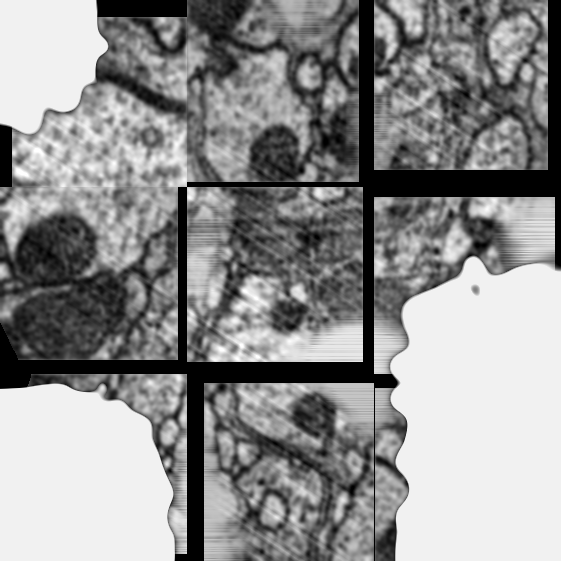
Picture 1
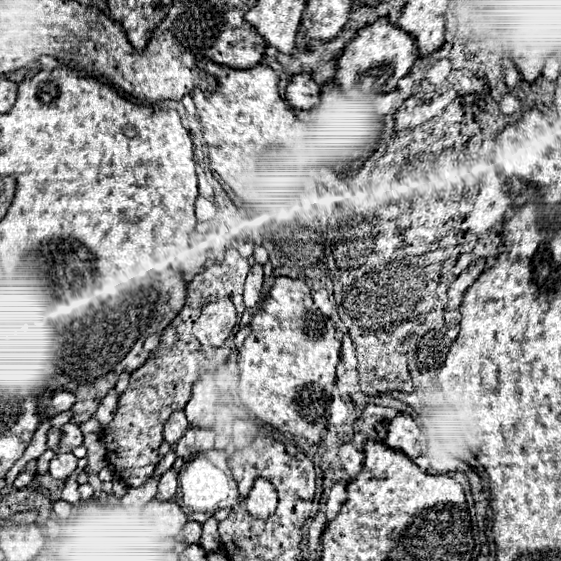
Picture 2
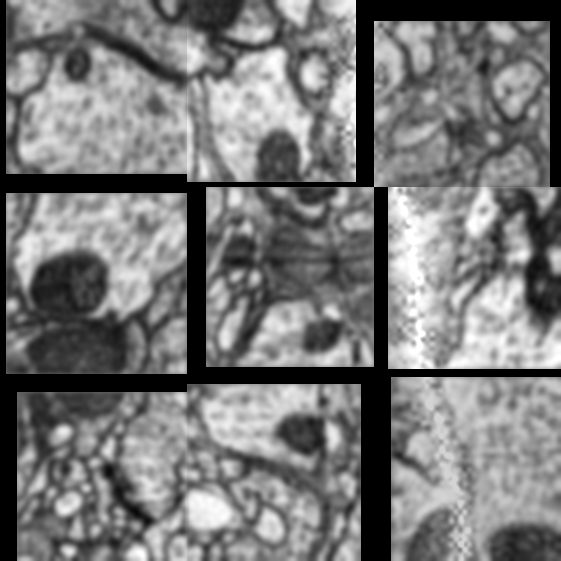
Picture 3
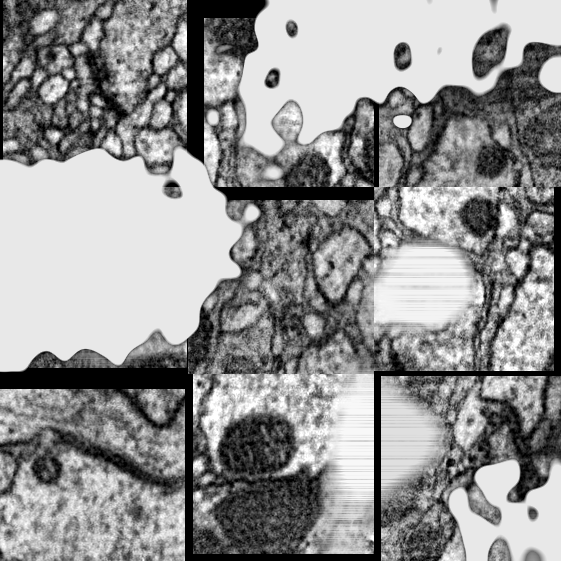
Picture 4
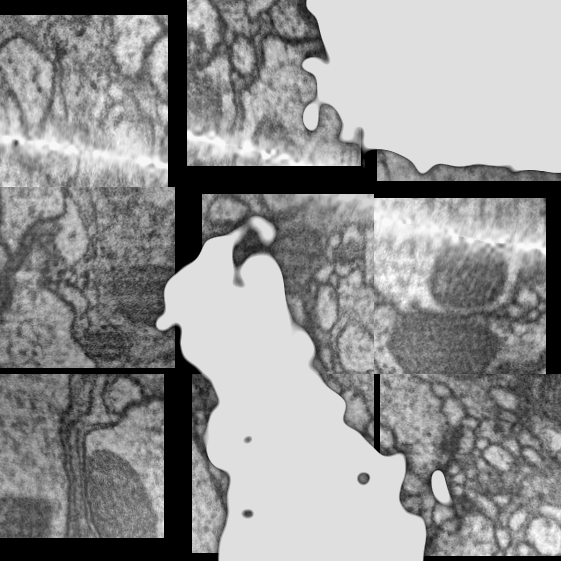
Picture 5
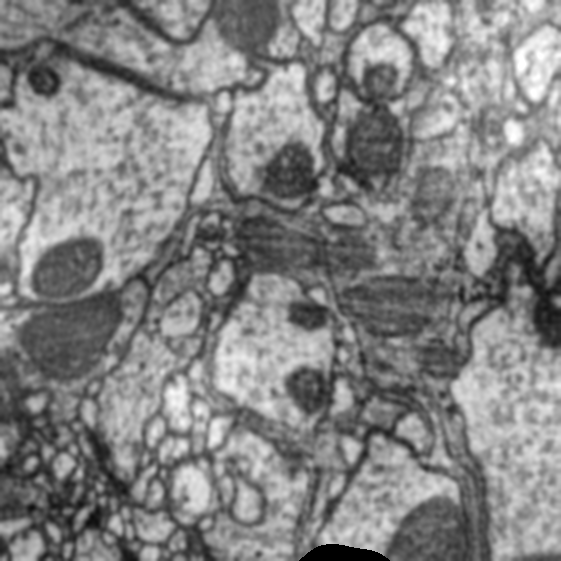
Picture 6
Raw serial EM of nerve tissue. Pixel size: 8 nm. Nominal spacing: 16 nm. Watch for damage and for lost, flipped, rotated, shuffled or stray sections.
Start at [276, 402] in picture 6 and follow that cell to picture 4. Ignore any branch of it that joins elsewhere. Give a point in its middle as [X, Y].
[449, 192]

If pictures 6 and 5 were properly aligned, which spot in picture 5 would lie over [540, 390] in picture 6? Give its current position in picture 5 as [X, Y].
[3, 362]

